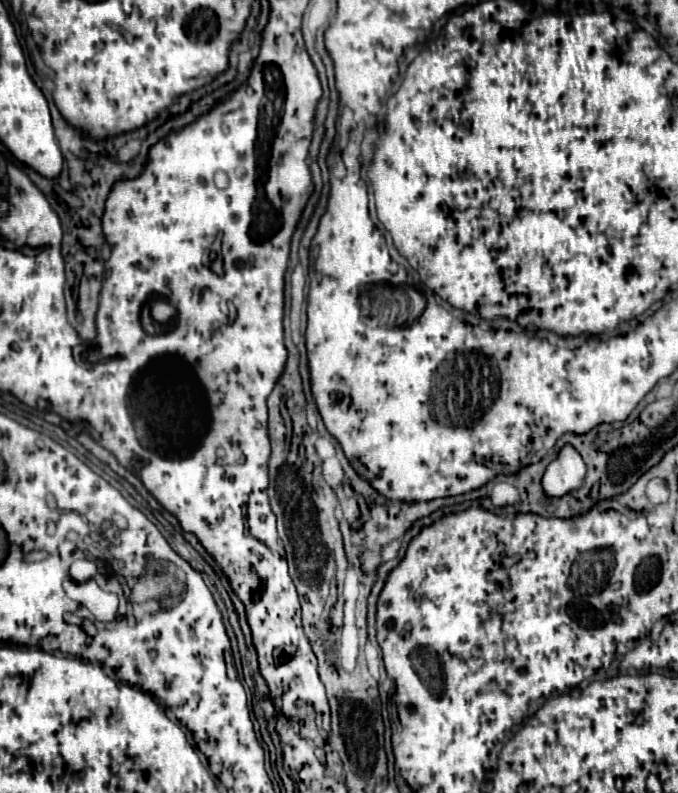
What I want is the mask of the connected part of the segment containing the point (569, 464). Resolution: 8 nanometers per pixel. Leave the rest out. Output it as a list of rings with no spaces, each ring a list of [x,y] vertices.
[[[564,446],[542,476],[542,490],[548,498],[562,498],[584,484],[586,464],[572,446]]]

